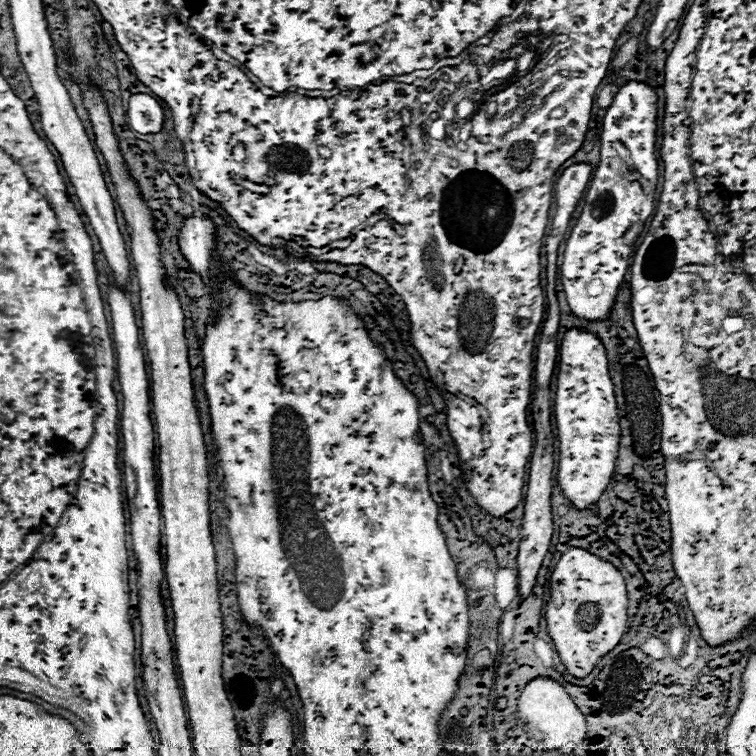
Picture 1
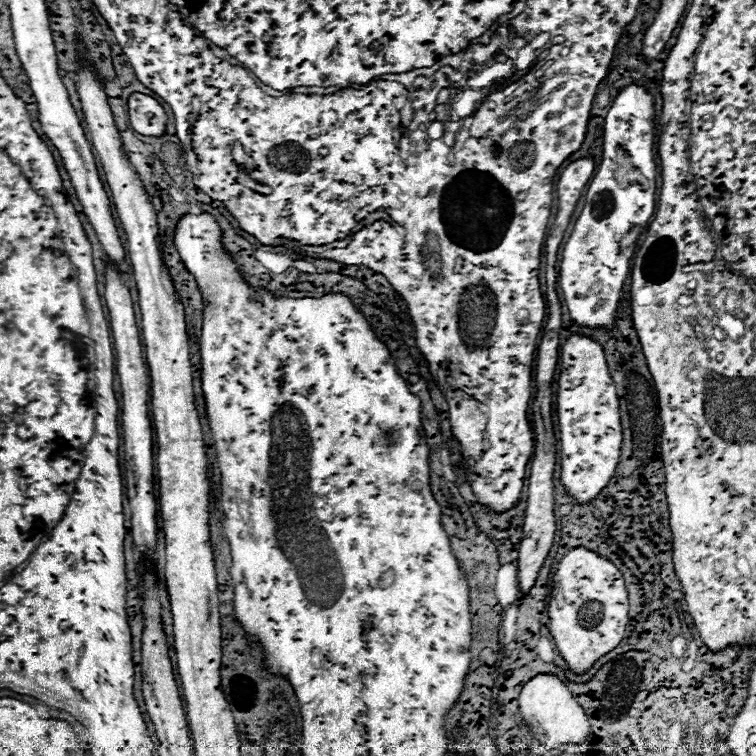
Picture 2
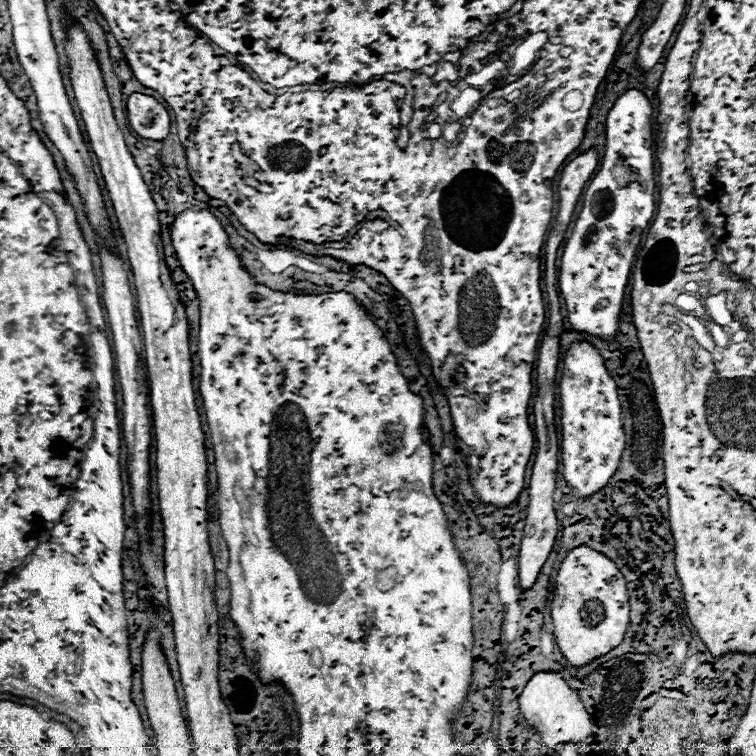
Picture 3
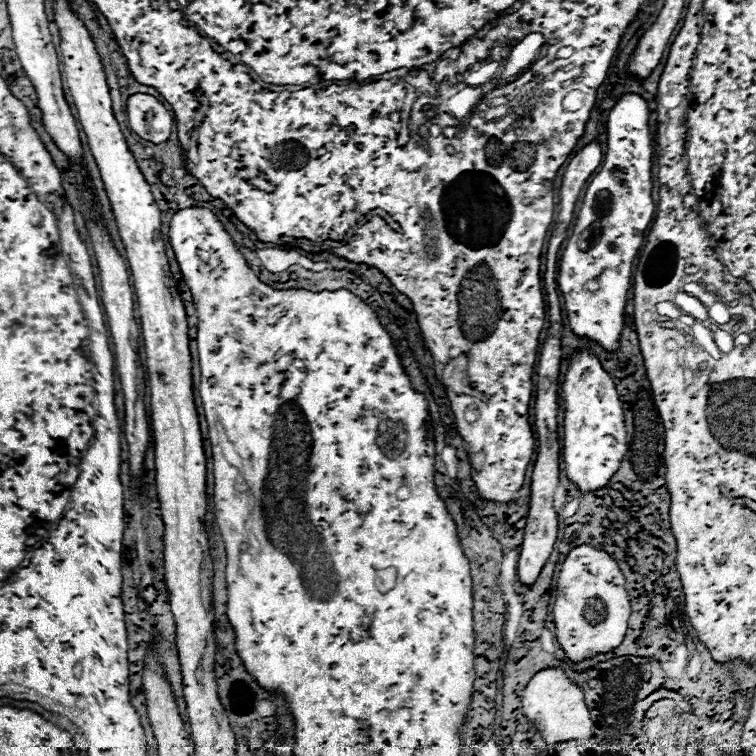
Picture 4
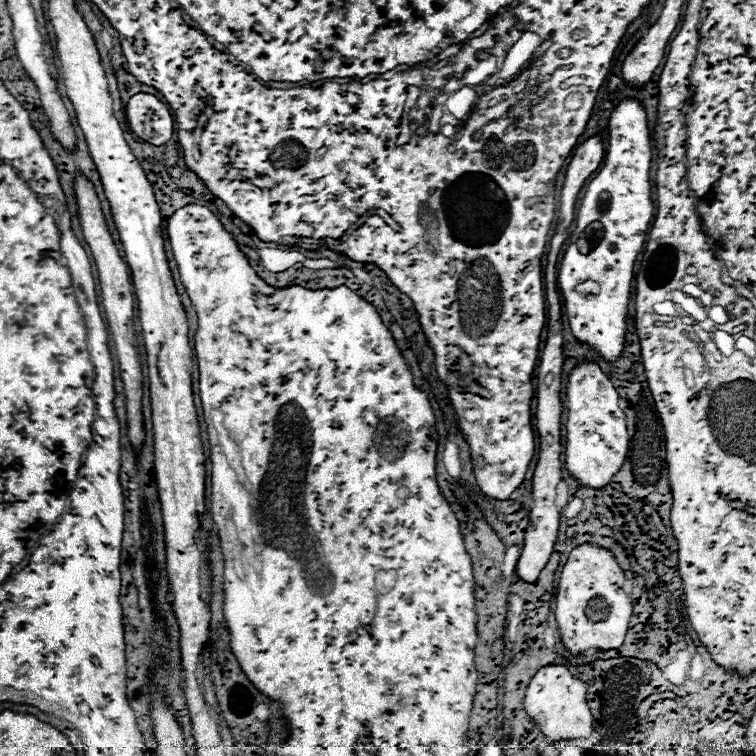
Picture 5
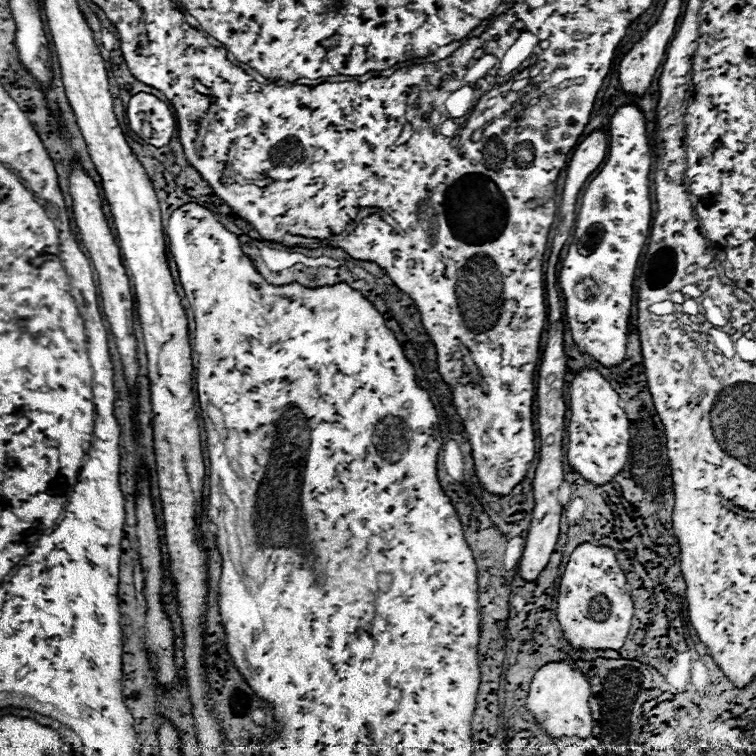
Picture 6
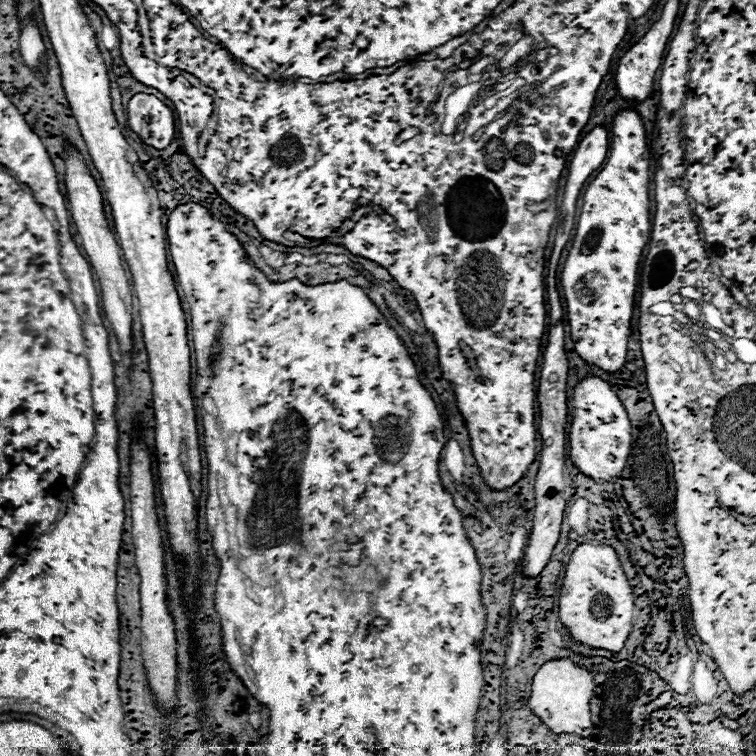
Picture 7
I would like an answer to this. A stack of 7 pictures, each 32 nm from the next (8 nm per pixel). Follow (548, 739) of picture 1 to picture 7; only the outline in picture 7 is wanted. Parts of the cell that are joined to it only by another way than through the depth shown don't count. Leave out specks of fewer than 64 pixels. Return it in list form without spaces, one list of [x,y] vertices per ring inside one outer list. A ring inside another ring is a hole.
[[[570,658],[562,660],[550,660],[546,662],[532,680],[532,692],[528,698],[530,710],[550,728],[552,734],[574,734],[580,738],[588,738],[592,730],[592,718],[590,718],[590,698],[594,694],[594,682],[592,674],[574,664]]]

